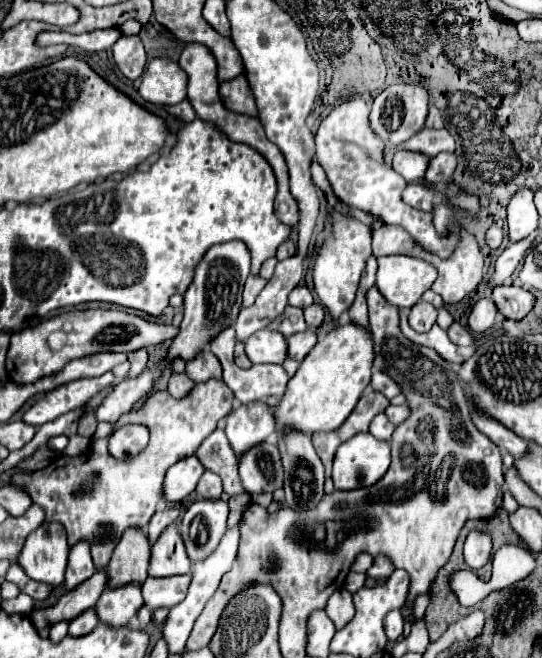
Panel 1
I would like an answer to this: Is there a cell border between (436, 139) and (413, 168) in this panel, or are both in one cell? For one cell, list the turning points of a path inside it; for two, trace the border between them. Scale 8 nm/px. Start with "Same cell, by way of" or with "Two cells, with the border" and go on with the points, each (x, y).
Two cells, with the border (392, 167), (393, 154), (399, 152), (399, 150), (420, 152), (430, 159)

